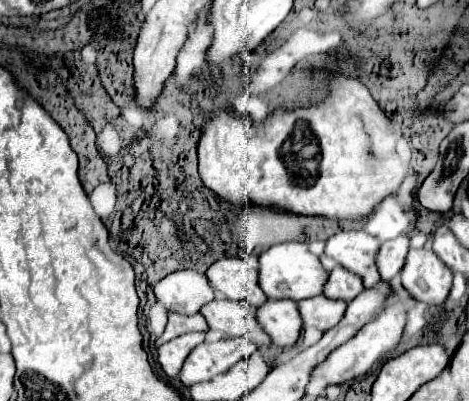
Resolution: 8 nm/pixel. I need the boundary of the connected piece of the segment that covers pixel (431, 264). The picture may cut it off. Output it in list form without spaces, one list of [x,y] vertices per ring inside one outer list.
[[[410,250],[400,272],[404,288],[420,302],[444,304],[452,288],[452,270],[432,250]]]

